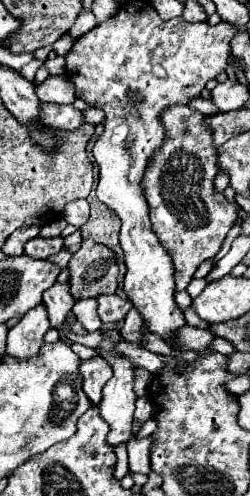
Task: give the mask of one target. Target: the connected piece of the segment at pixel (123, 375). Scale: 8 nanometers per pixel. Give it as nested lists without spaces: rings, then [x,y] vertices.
[[[104,340],[98,346],[98,352],[110,362],[110,366],[114,368],[114,376],[106,382],[104,390],[102,390],[102,400],[98,404],[100,416],[110,424],[110,432],[106,442],[110,446],[120,446],[120,444],[128,444],[130,438],[134,436],[132,432],[132,424],[134,424],[134,366],[126,360],[120,358],[112,352],[114,344],[110,344],[110,340]]]

